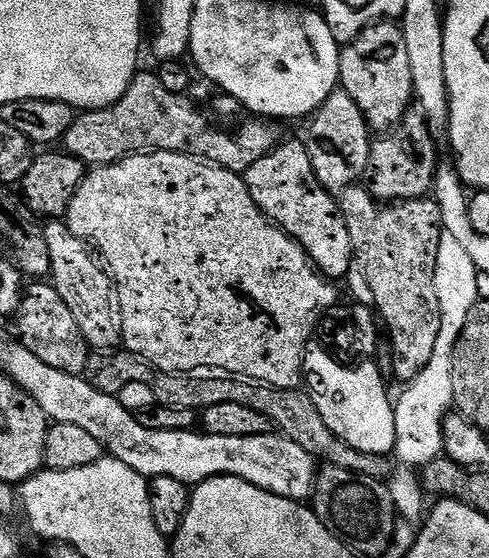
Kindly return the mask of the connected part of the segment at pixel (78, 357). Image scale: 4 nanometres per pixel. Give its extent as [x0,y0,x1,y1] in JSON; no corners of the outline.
[17,283,89,377]

